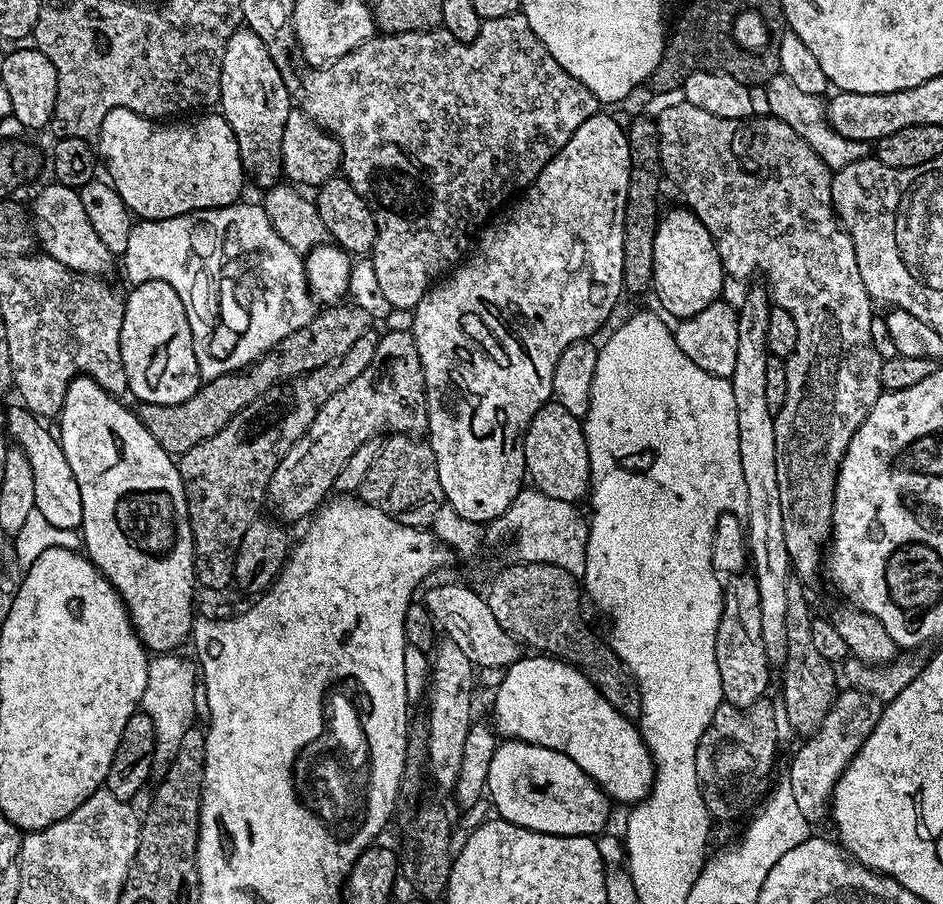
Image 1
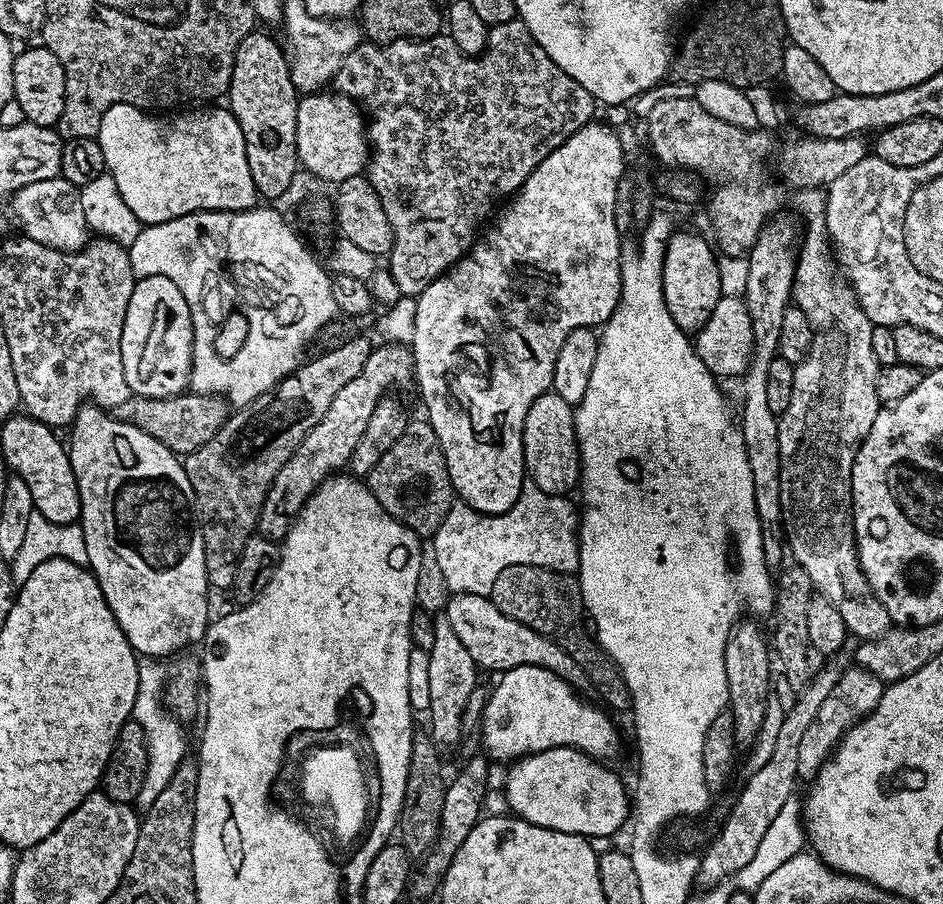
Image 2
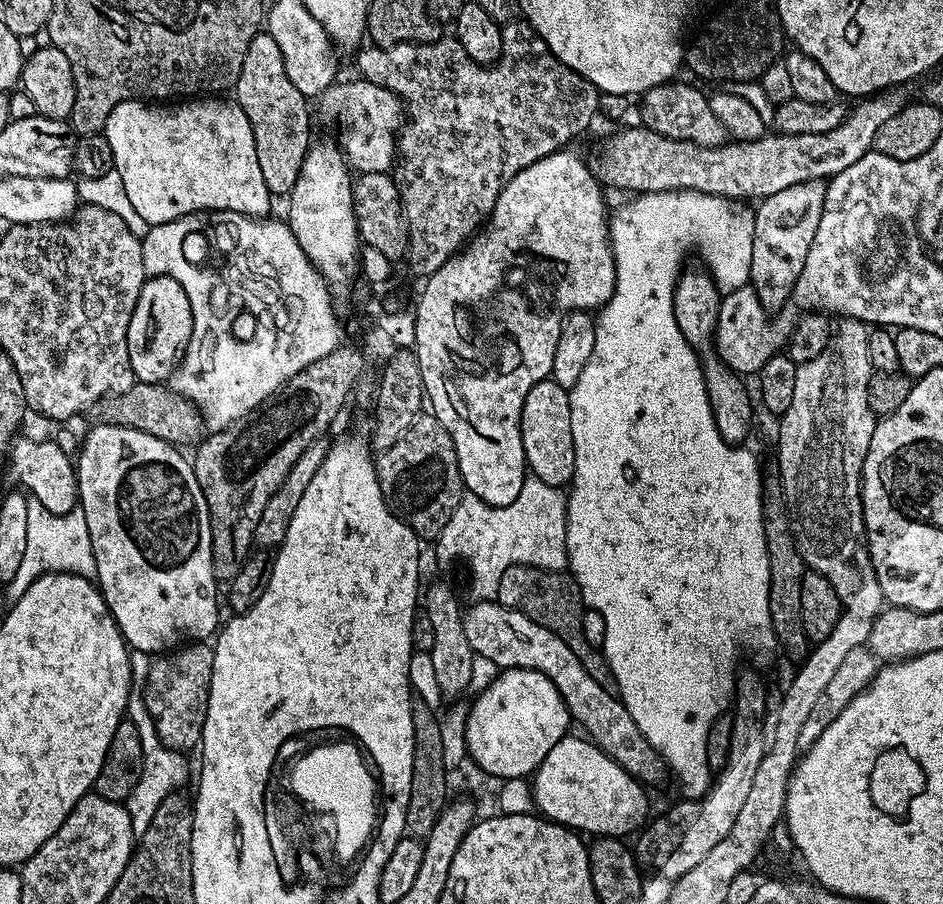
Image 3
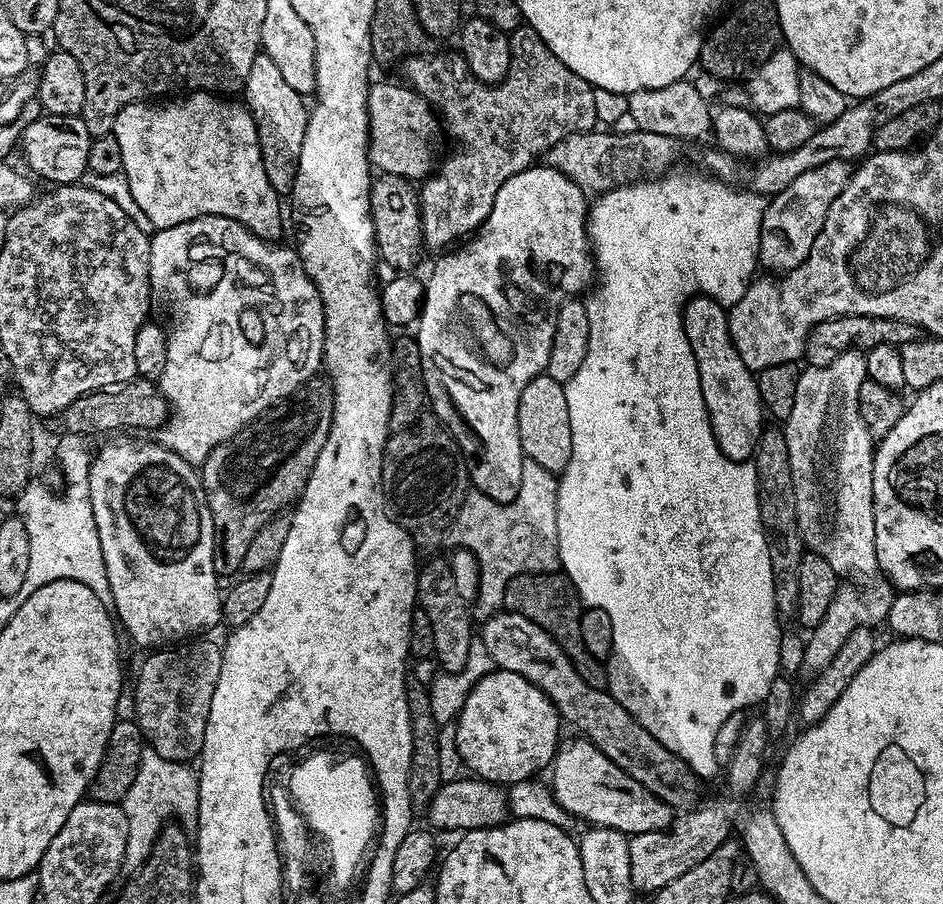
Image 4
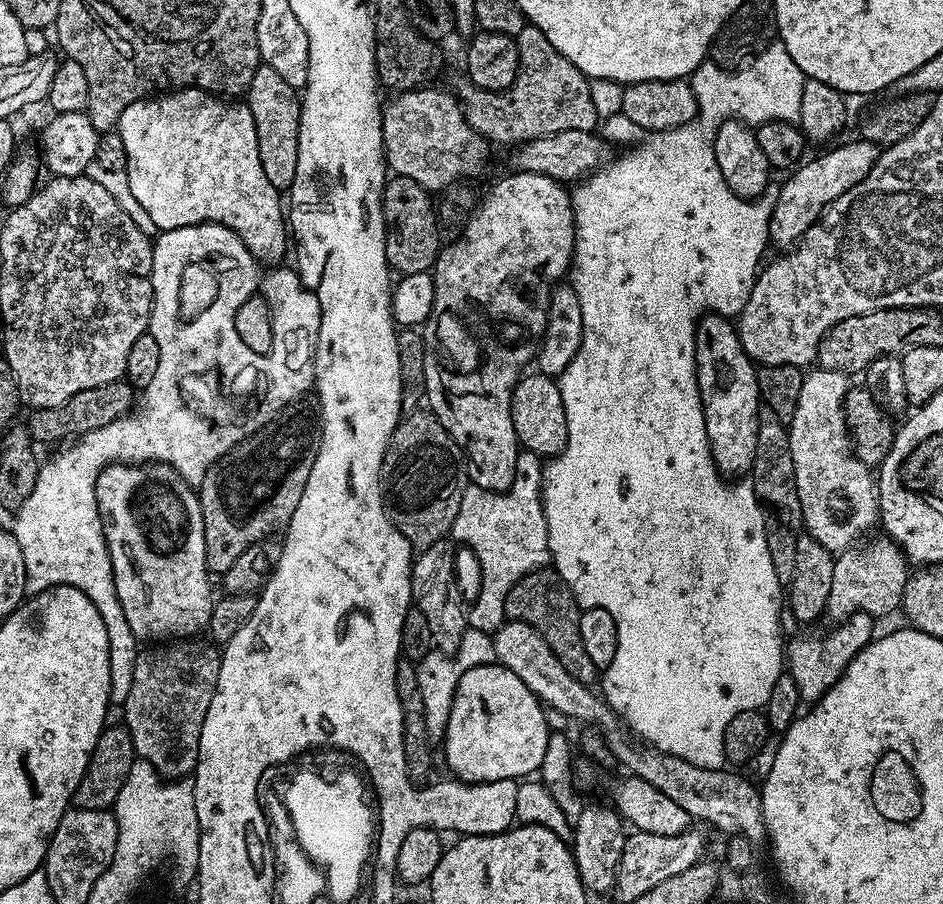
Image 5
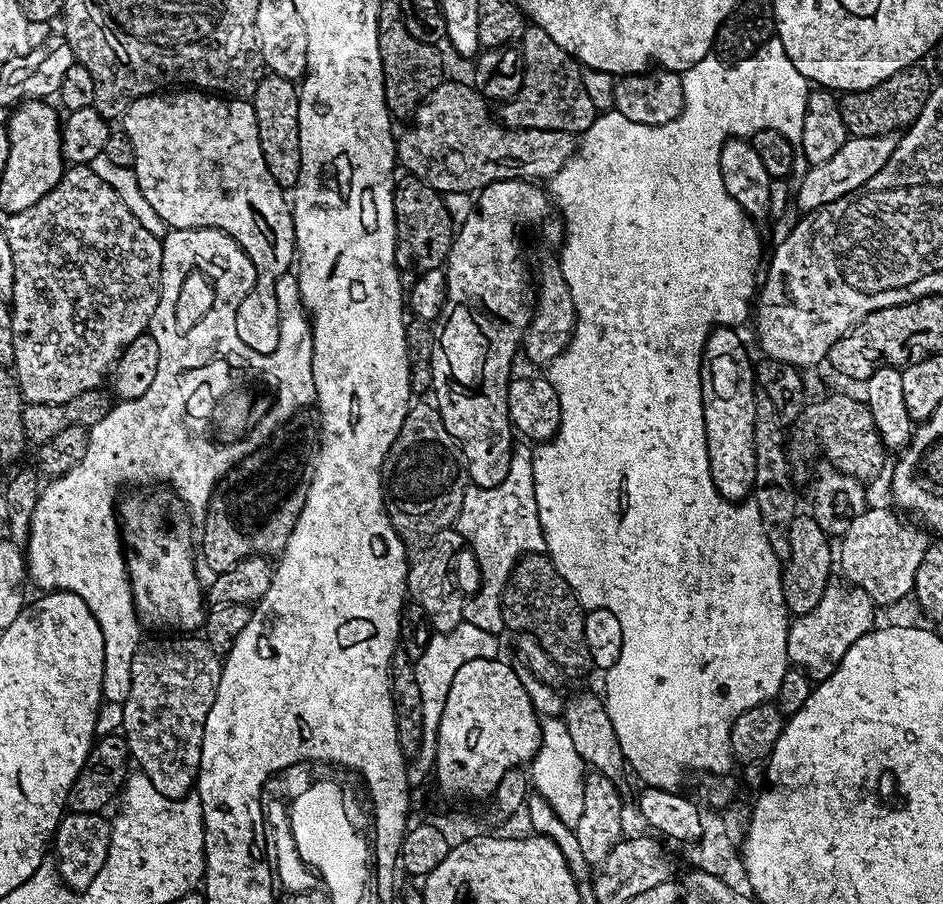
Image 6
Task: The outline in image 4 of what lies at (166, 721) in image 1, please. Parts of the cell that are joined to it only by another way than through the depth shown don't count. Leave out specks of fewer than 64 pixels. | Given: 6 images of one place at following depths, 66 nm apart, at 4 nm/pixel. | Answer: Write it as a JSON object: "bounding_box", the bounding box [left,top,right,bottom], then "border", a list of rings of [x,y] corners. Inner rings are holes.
{"bounding_box":[122,747,201,870],"border":[[[145,747],[138,778],[134,778],[134,783],[130,785],[130,790],[126,790],[126,798],[122,802],[128,823],[124,868],[135,870],[142,866],[144,859],[152,853],[158,834],[173,818],[178,818],[184,826],[195,825],[201,795],[200,778],[191,763],[168,761],[151,747]]]}

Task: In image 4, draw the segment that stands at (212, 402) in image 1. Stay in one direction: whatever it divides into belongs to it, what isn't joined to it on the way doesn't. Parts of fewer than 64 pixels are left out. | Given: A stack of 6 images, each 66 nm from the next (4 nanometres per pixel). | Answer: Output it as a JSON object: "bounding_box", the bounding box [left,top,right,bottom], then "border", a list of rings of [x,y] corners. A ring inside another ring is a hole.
{"bounding_box":[58,378,169,438],"border":[[[137,378],[128,384],[86,393],[63,408],[58,414],[58,421],[67,435],[93,438],[92,436],[100,436],[103,432],[128,434],[131,433],[128,432],[131,428],[159,430],[168,421],[169,415],[168,400],[160,393],[159,387],[151,379]]]}

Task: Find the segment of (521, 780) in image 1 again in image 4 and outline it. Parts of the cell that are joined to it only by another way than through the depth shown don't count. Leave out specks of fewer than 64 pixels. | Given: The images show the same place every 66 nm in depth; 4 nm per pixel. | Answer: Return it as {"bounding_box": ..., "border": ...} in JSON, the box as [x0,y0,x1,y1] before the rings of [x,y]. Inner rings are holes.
{"bounding_box":[550,739,674,837],"border":[[[565,739],[557,747],[556,755],[552,757],[550,765],[552,794],[571,817],[577,821],[585,820],[584,824],[588,826],[613,828],[629,837],[647,832],[662,832],[672,827],[674,812],[666,802],[662,802],[654,794],[650,794],[650,790],[646,790],[646,786],[642,786],[642,782],[634,782],[634,778],[630,778],[630,774],[626,774],[626,770],[614,766],[614,762],[610,762],[610,758],[606,758],[606,754],[602,754],[602,750],[598,750],[598,746],[594,746],[591,740],[576,739],[580,740]]]}

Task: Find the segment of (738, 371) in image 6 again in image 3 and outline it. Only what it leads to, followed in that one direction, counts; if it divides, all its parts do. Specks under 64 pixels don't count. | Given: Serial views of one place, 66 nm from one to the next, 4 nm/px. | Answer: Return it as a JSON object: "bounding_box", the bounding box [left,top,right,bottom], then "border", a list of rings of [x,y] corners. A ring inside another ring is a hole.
{"bounding_box":[674,270,752,446],"border":[[[707,270],[700,272],[681,271],[680,279],[676,281],[674,290],[674,322],[678,330],[682,330],[682,338],[702,361],[704,381],[706,382],[706,394],[710,398],[710,406],[714,414],[714,422],[718,426],[718,432],[722,434],[724,441],[733,446],[745,443],[748,431],[752,428],[752,400],[744,389],[744,384],[737,373],[731,372],[718,358],[714,347],[716,339],[716,327],[718,326],[718,310],[722,293]]]}

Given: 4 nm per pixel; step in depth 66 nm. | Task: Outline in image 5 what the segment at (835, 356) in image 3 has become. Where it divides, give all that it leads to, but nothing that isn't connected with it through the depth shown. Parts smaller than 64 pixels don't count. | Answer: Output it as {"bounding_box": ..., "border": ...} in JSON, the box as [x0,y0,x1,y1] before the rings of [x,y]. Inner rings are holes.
{"bounding_box":[787,370,878,554],"border":[[[815,370],[816,372],[808,372],[802,382],[802,394],[798,394],[798,406],[794,410],[792,419],[787,425],[788,441],[790,442],[790,454],[794,458],[794,474],[796,475],[796,485],[798,486],[798,502],[802,510],[802,524],[806,529],[807,535],[813,536],[818,542],[822,542],[822,546],[826,546],[826,550],[833,554],[839,554],[845,550],[851,549],[852,544],[871,524],[875,525],[878,520],[878,488],[874,483],[874,472],[869,465],[861,462],[854,451],[854,440],[850,435],[848,419],[844,416],[844,399],[850,387],[849,377],[842,372],[829,372],[827,370]]]}

